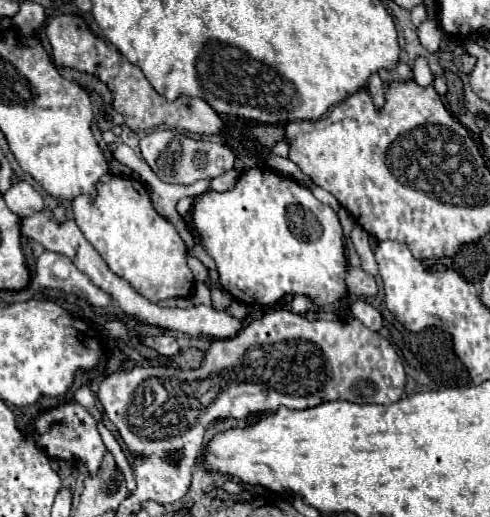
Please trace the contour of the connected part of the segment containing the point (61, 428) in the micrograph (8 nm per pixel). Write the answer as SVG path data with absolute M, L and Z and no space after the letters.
M69 402L63 406L57 406L45 414L41 414L35 420L35 434L29 436L31 440L35 440L35 444L41 450L47 450L47 454L51 458L61 458L61 460L81 460L85 462L87 470L91 474L95 474L95 470L99 470L103 454L105 454L105 444L101 440L101 434L97 430L97 422L93 420L93 416L77 402Z

